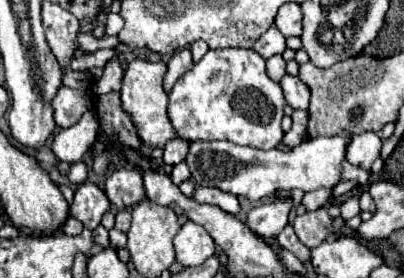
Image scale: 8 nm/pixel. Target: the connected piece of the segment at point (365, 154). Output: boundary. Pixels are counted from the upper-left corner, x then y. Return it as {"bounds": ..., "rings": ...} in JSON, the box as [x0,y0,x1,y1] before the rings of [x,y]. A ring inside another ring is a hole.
{"bounds":[348,132,382,170],"rings":[[[376,132],[356,134],[348,146],[348,162],[364,170],[370,170],[370,164],[380,154],[380,148],[382,148],[382,140]]]}

